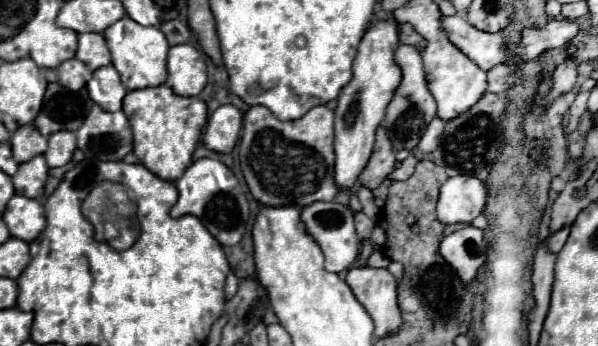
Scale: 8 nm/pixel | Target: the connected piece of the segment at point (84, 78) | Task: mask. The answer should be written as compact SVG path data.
M71 58L71 60L63 62L57 68L57 74L59 74L59 84L73 90L73 92L81 90L91 78L91 70L77 58Z

